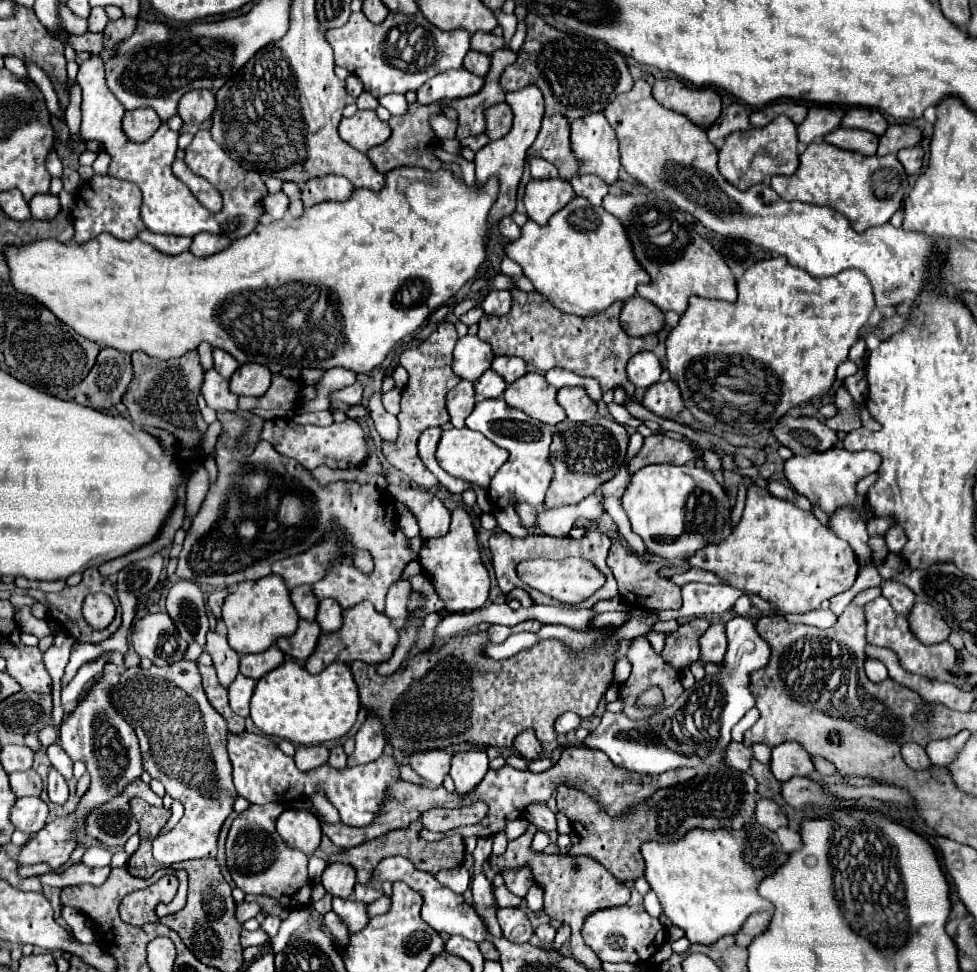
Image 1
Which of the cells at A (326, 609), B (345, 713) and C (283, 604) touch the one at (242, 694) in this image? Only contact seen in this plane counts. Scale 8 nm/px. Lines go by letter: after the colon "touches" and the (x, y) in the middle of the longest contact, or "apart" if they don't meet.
A: apart
B: touches (250, 698)
C: apart

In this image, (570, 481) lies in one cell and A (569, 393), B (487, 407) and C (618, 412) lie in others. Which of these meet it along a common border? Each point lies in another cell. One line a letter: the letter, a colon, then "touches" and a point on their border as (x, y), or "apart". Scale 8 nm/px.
A: touches (583, 421)
B: touches (553, 465)
C: touches (616, 421)

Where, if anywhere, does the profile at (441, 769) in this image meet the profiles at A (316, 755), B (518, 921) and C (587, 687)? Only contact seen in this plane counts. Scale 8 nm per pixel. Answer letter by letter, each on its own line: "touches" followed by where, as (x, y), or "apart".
A: apart
B: apart
C: touches (425, 751)

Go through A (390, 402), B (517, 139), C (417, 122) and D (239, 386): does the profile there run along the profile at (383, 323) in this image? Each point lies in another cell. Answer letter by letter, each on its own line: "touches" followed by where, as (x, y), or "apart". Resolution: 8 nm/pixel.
A: apart
B: touches (497, 195)
C: touches (416, 167)
D: touches (258, 363)

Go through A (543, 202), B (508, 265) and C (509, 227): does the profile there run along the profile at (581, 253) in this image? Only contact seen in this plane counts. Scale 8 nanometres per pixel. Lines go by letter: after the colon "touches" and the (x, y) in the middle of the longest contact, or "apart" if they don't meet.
A: touches (552, 214)
B: touches (516, 263)
C: touches (517, 237)

